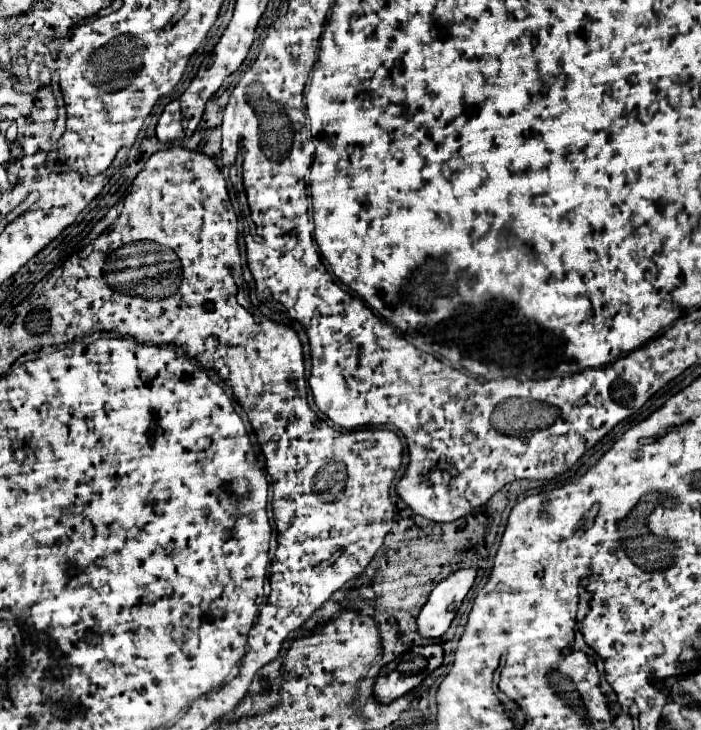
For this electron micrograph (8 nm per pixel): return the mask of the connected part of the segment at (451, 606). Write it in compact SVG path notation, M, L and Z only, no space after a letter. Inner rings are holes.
M463 569L453 573L449 579L437 583L417 617L417 633L421 637L439 639L449 629L473 581L475 569Z

